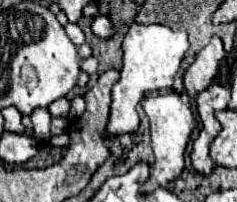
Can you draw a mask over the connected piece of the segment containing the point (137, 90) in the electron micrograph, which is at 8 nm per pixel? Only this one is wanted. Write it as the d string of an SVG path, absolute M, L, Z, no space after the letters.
M133 23L123 39L123 69L121 79L113 85L113 101L111 101L111 117L107 125L107 133L123 135L135 133L139 129L139 115L137 105L147 91L171 87L175 75L181 67L185 53L189 51L187 31L173 31L167 25L139 25Z

